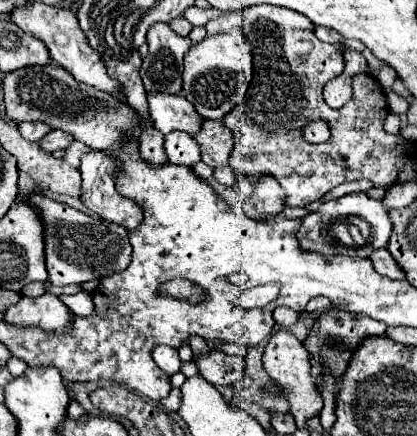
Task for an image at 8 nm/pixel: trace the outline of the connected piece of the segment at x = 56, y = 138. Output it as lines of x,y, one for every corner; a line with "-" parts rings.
55,129
49,135
45,135
45,139
41,139
39,145
45,147
45,151
55,151
55,149
67,149
73,141
75,141
73,135
65,133
61,129

